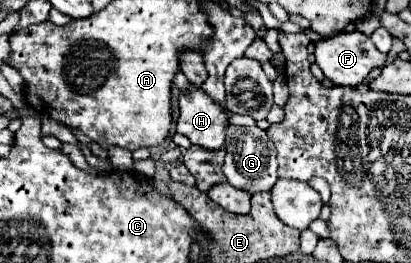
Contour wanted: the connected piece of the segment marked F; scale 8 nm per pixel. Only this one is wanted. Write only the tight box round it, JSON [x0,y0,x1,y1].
[315,31,387,87]

